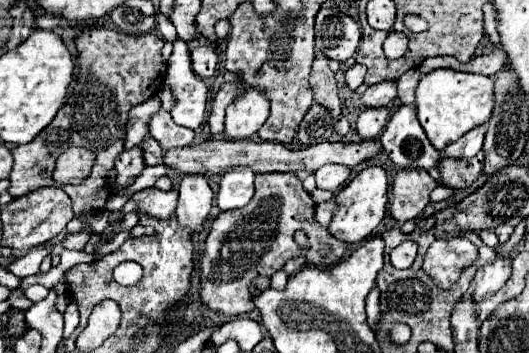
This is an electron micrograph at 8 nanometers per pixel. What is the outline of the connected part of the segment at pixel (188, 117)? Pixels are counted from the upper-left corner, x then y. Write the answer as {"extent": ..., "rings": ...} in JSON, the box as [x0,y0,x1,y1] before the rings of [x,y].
{"extent":[165,37,207,129],"rings":[[[179,37],[173,41],[173,53],[169,57],[165,83],[173,91],[175,105],[169,111],[173,121],[187,129],[197,129],[203,123],[207,105],[207,85],[191,69],[187,43]]]}

